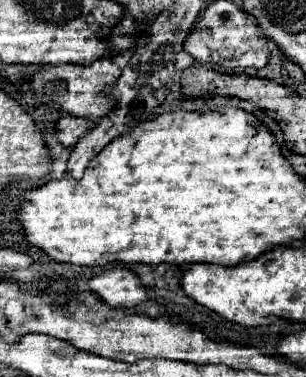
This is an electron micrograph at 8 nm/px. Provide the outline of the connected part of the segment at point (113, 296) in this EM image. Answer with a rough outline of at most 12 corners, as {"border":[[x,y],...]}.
{"border":[[126,268],[94,276],[88,286],[114,308],[148,300],[140,278]]}

